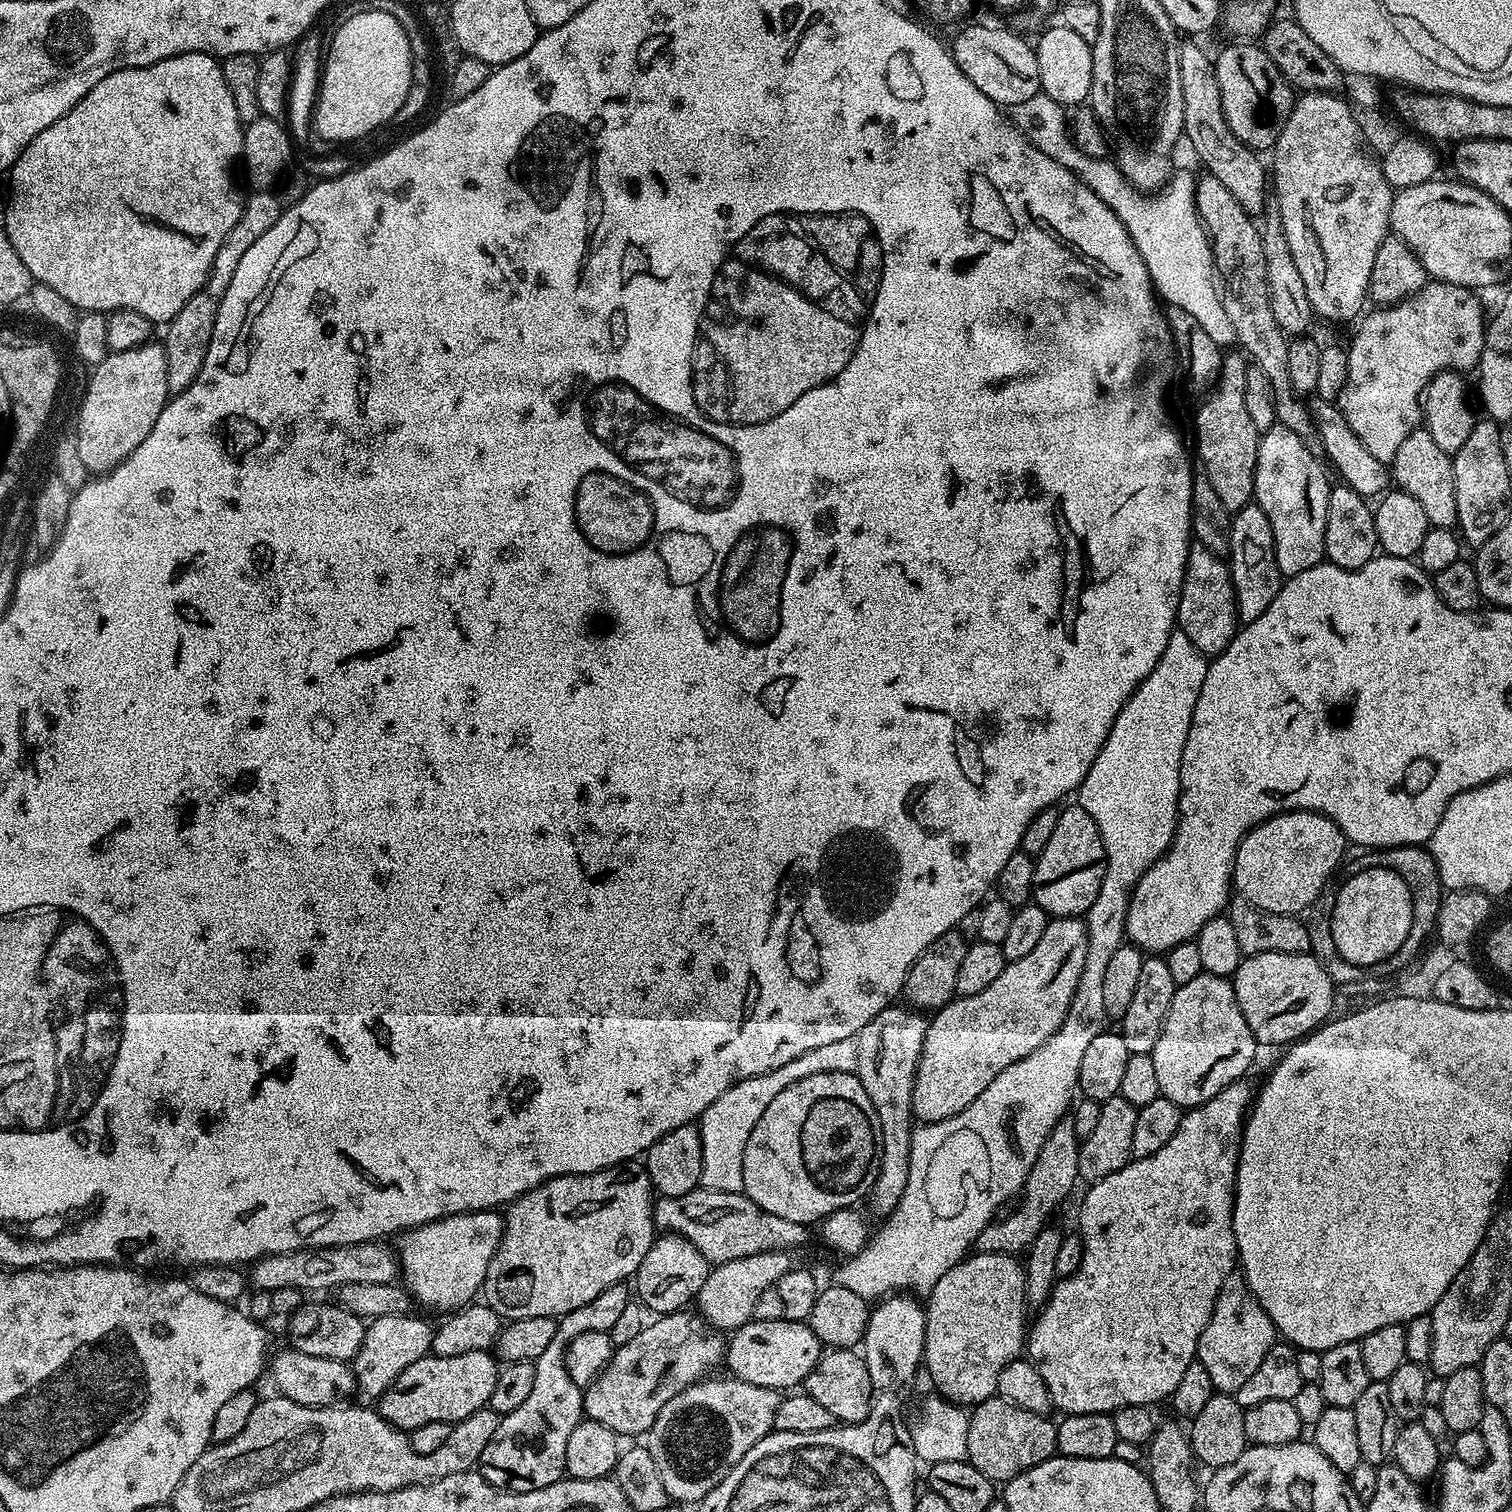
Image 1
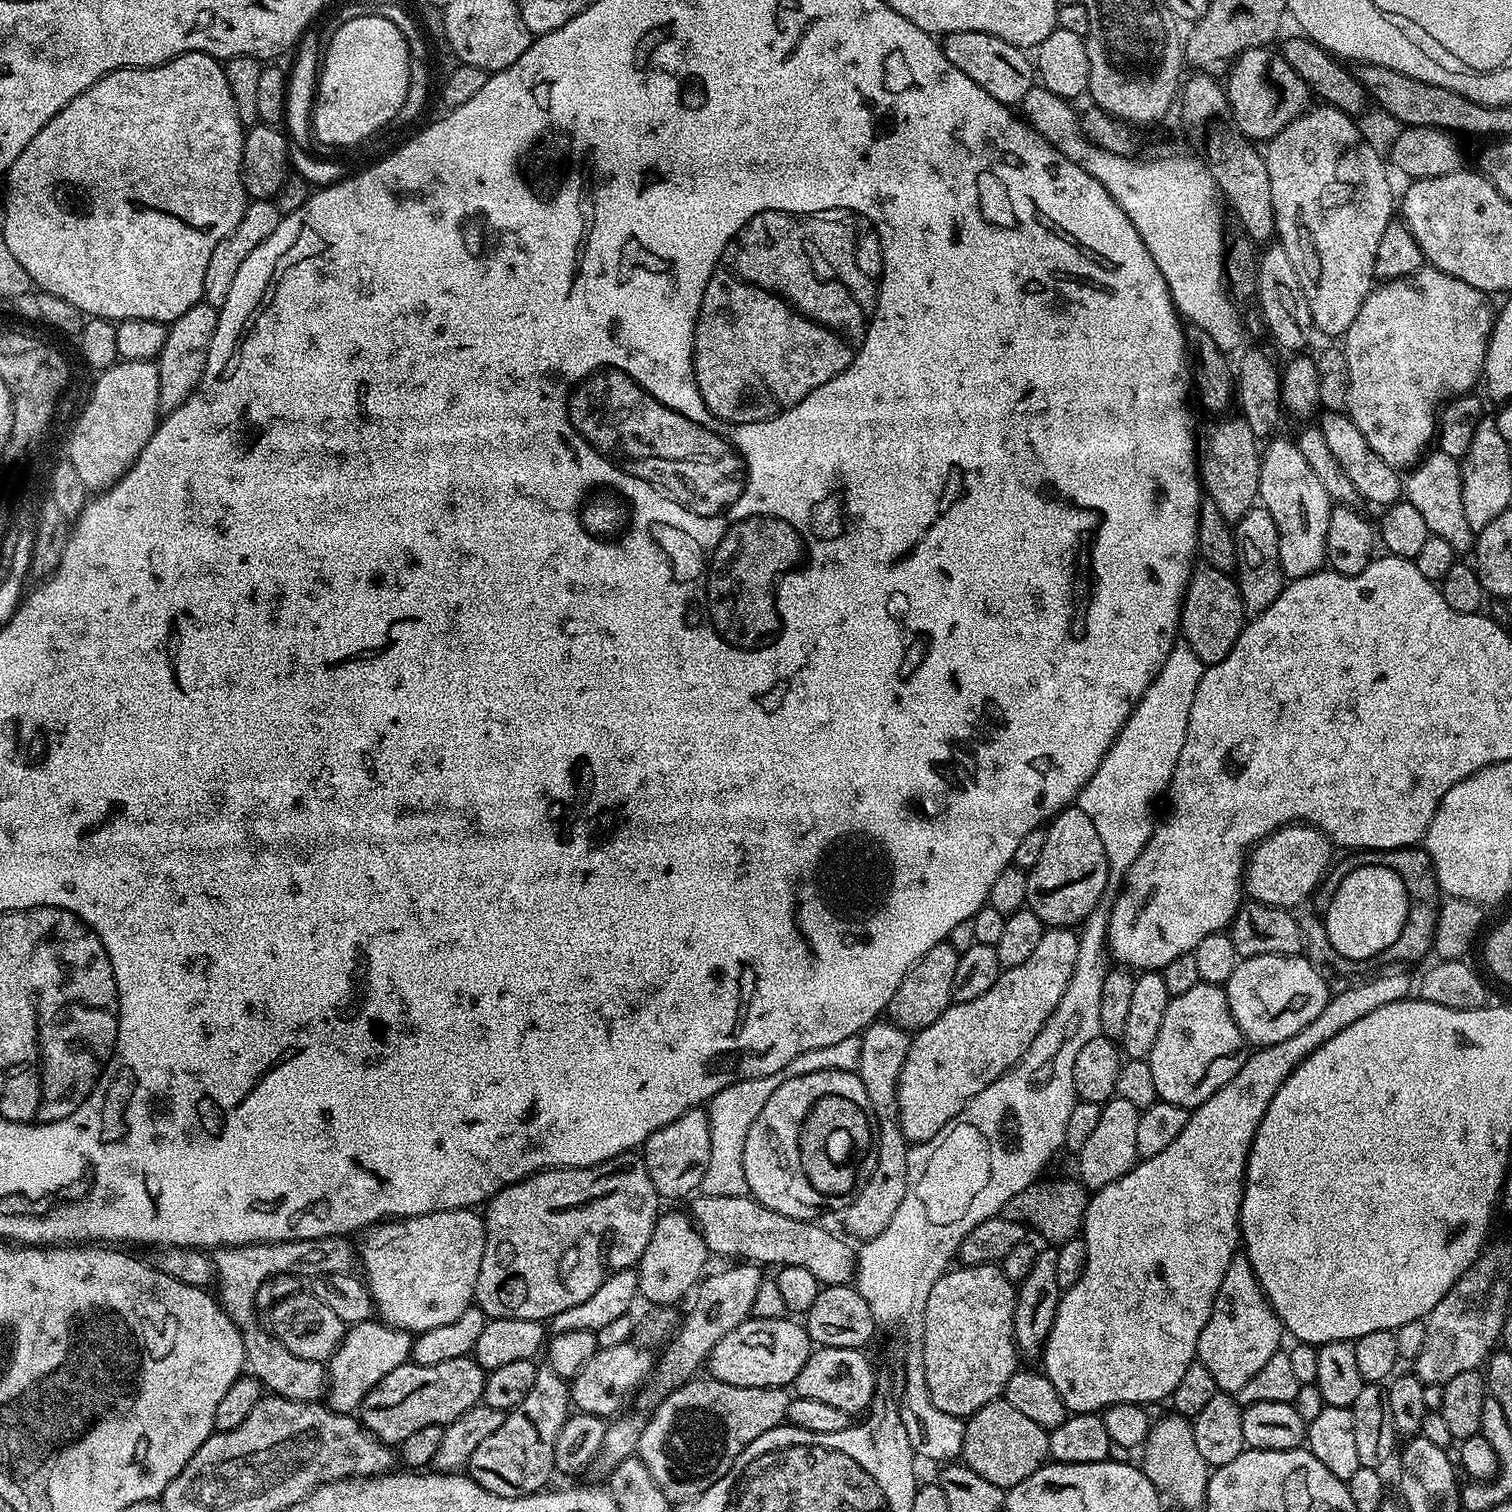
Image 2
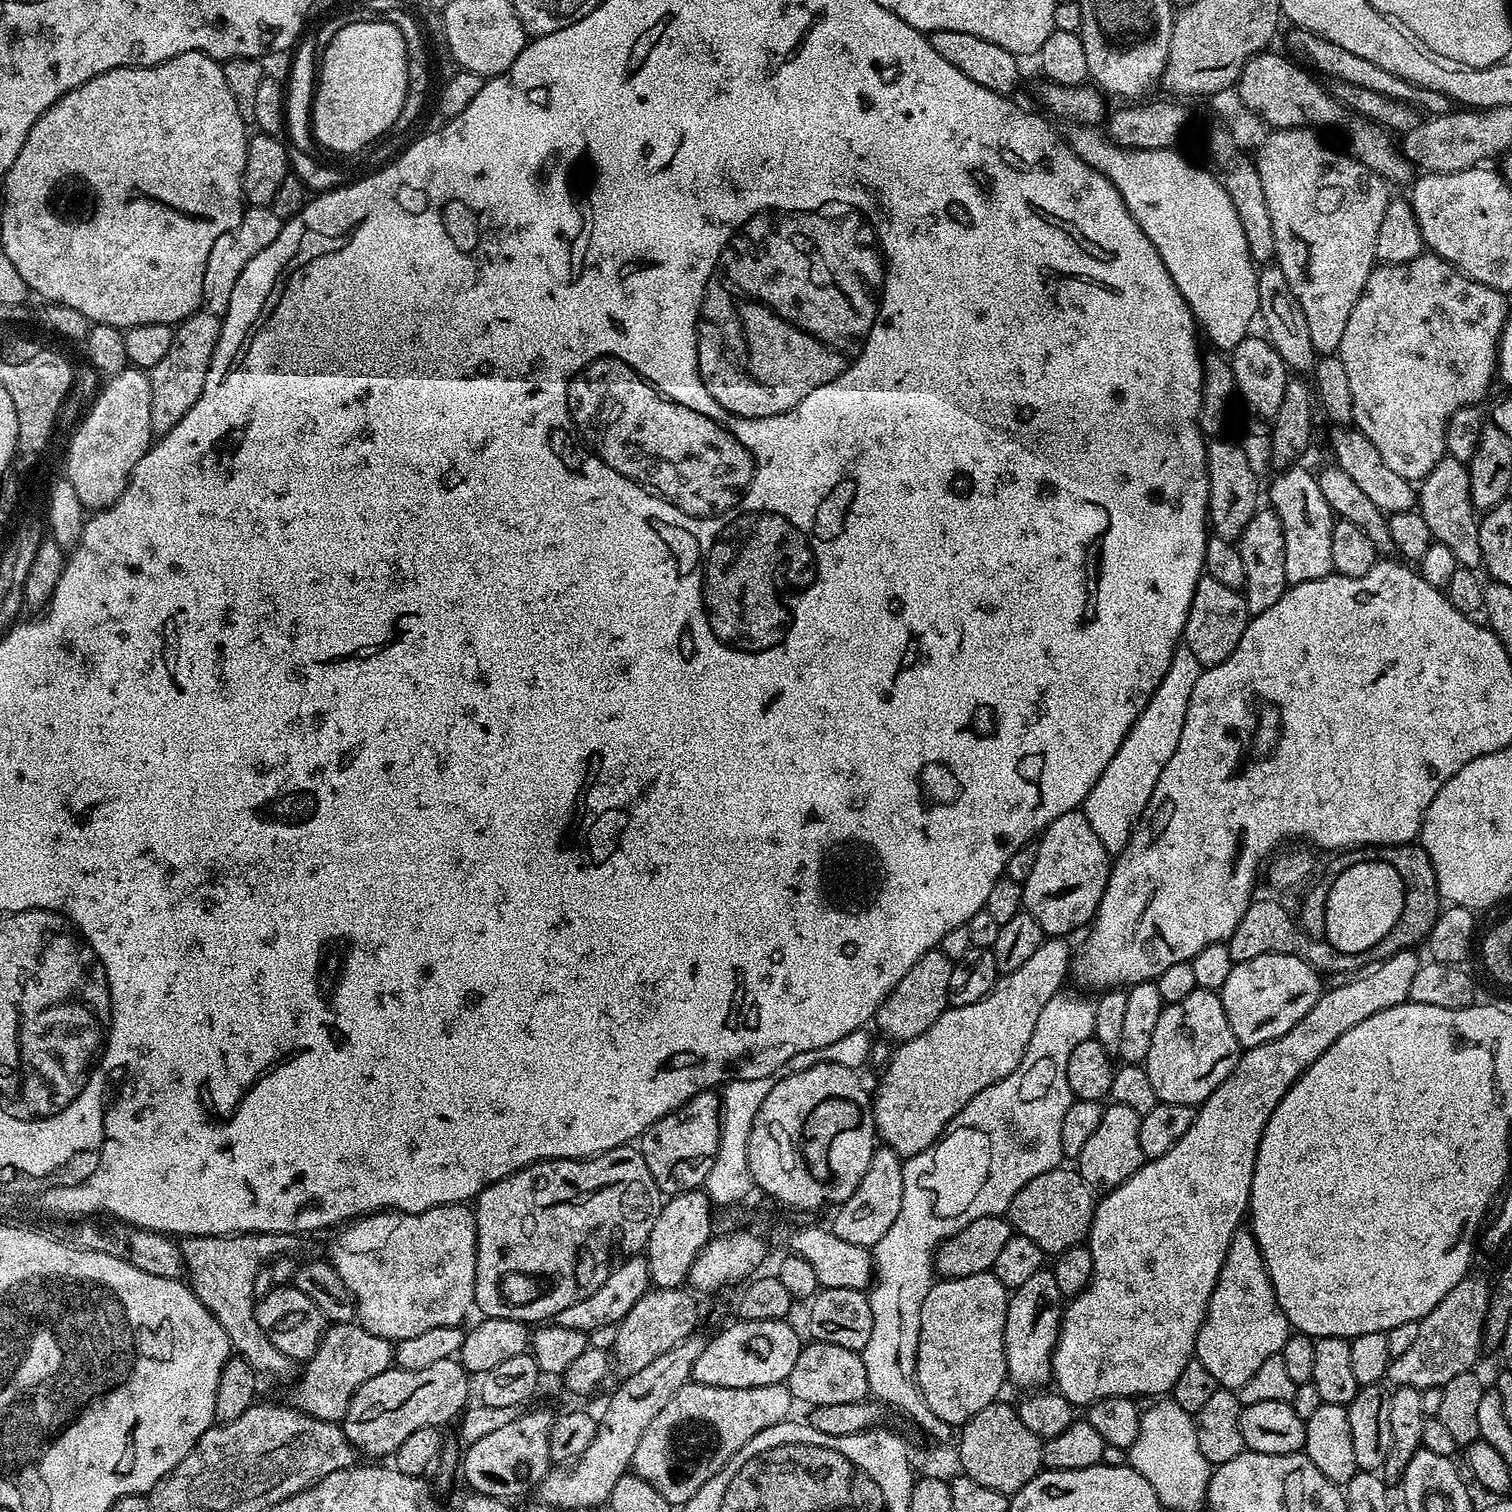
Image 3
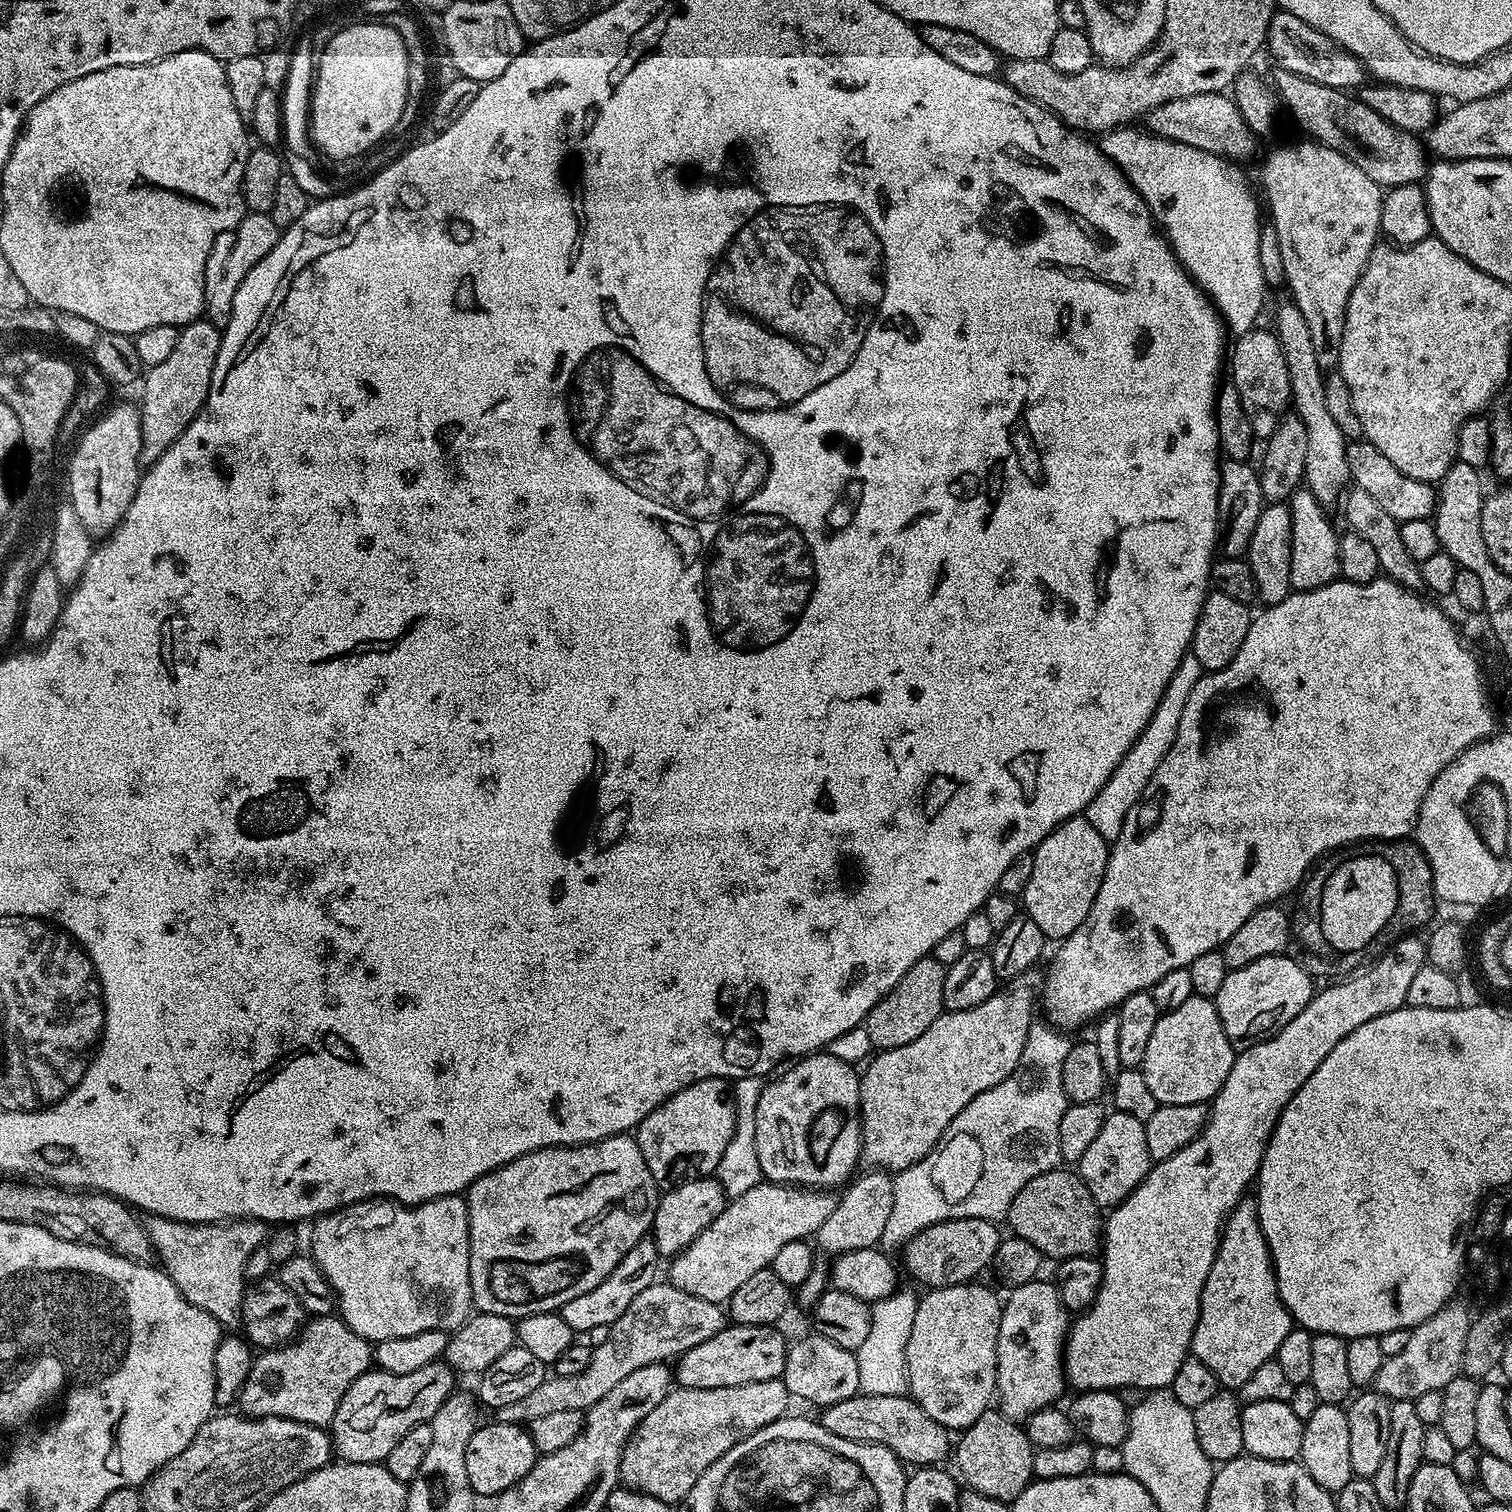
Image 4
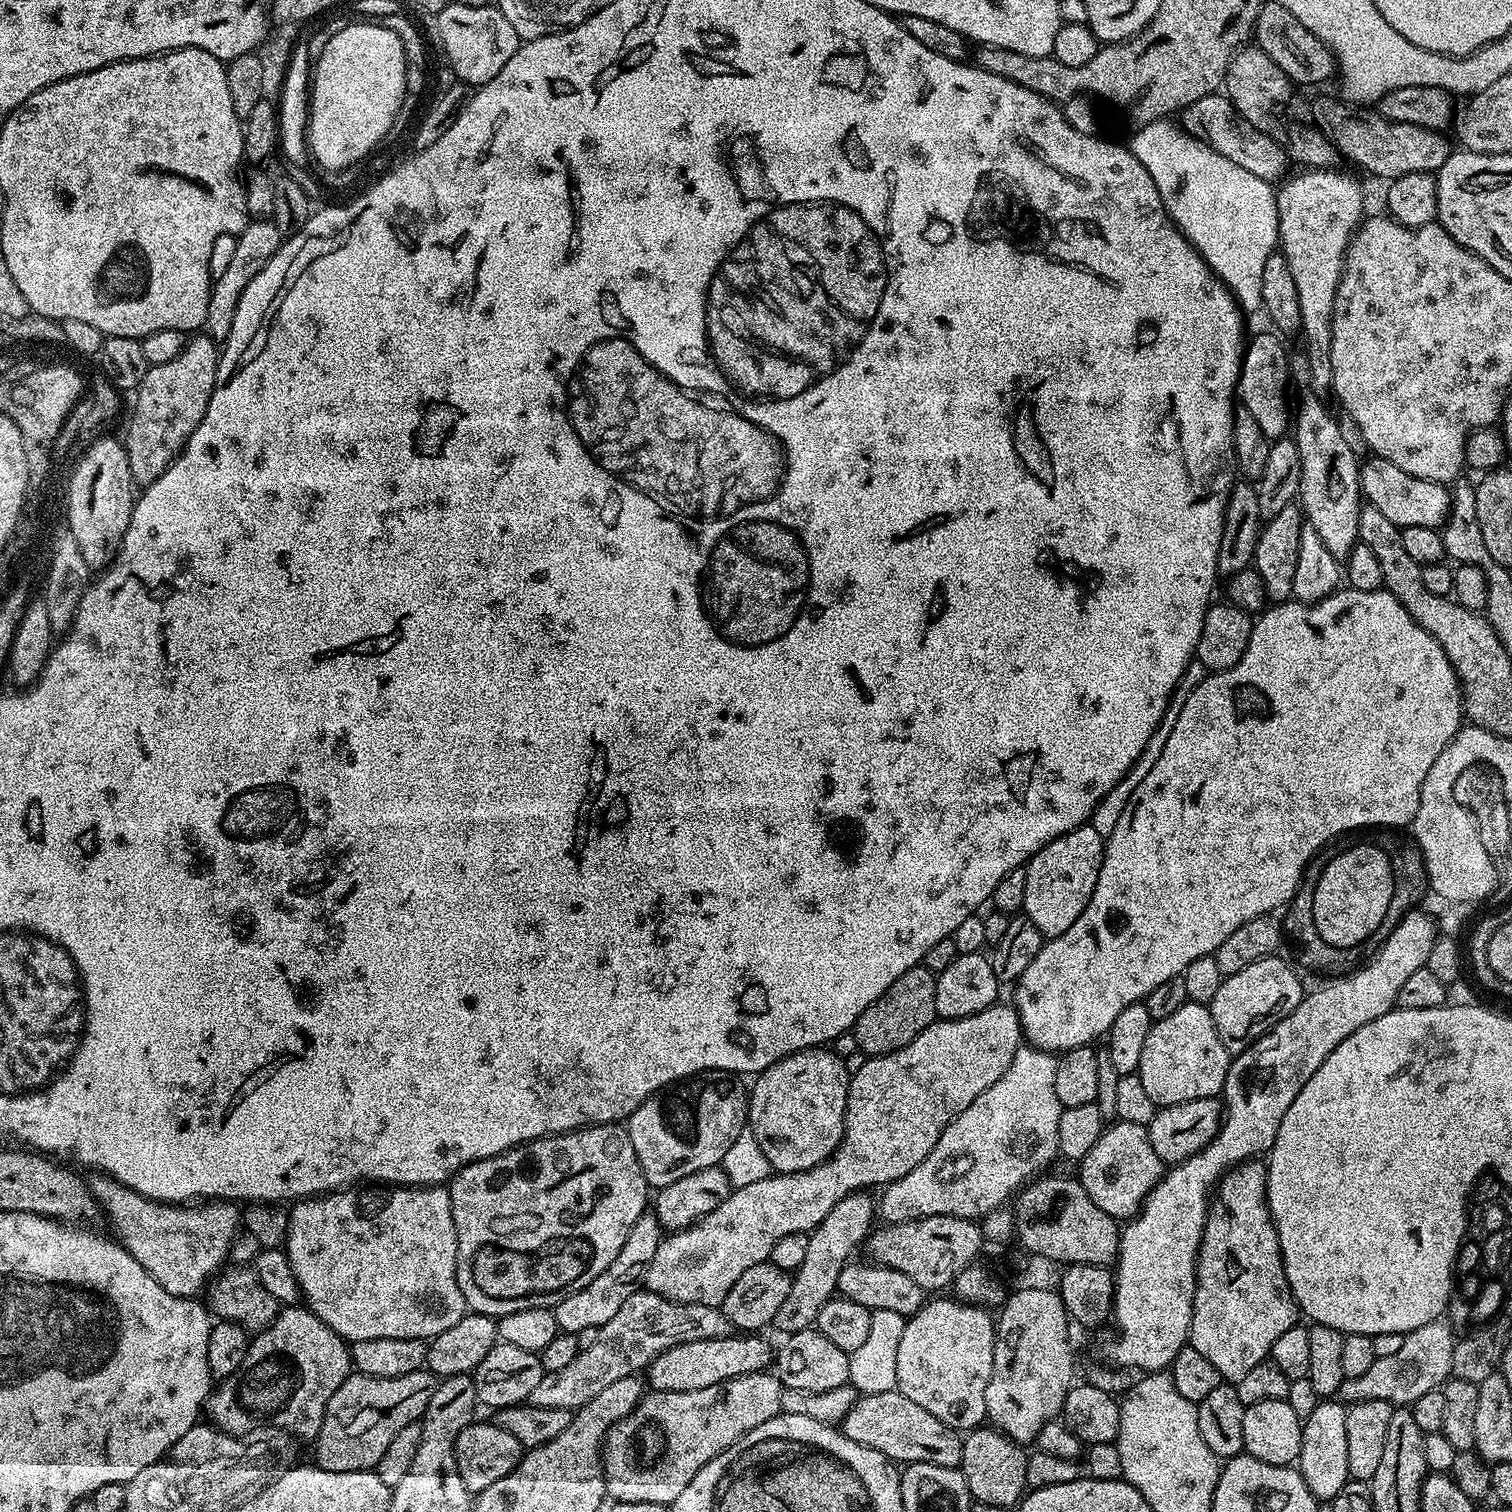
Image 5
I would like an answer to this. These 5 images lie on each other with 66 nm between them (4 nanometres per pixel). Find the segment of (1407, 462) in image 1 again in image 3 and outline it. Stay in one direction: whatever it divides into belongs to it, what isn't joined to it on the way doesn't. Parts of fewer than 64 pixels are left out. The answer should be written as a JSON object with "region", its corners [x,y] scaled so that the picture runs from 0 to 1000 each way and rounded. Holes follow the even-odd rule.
{"region":[[[956,301],[954,304],[946,311],[946,313],[938,320],[938,338],[943,343],[943,348],[946,348],[946,353],[949,359],[959,361],[964,374],[974,377],[979,375],[978,364],[977,337],[974,335],[972,329],[972,316],[971,308],[968,304]]]}

